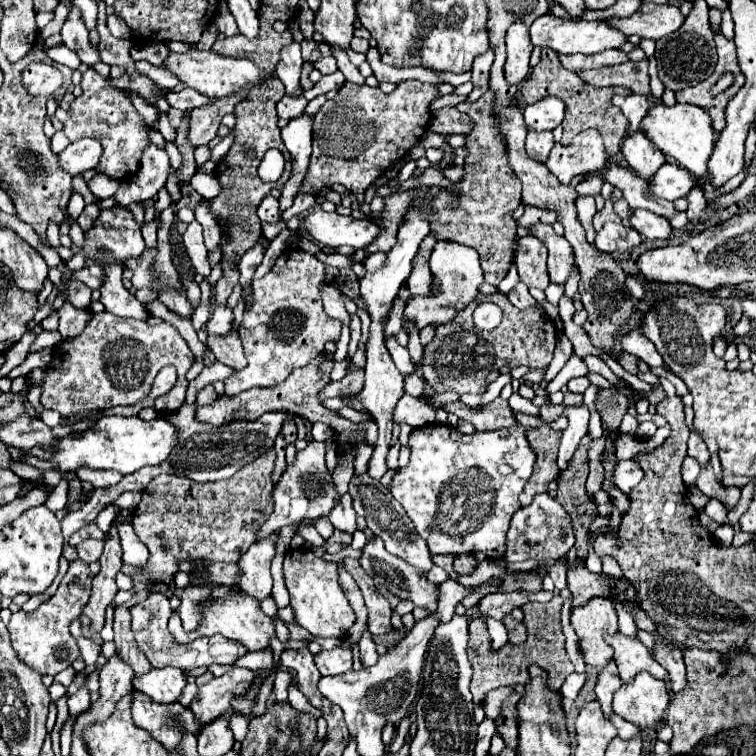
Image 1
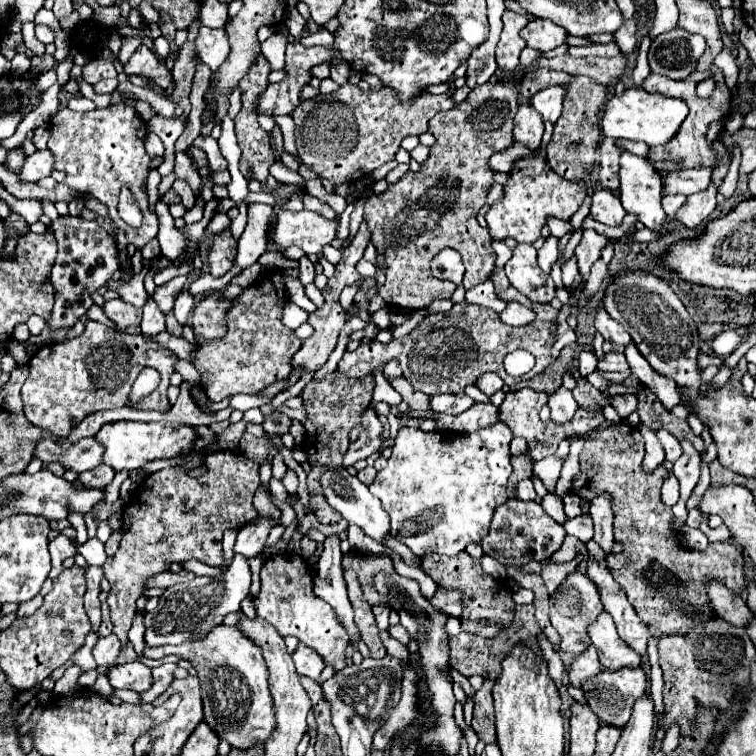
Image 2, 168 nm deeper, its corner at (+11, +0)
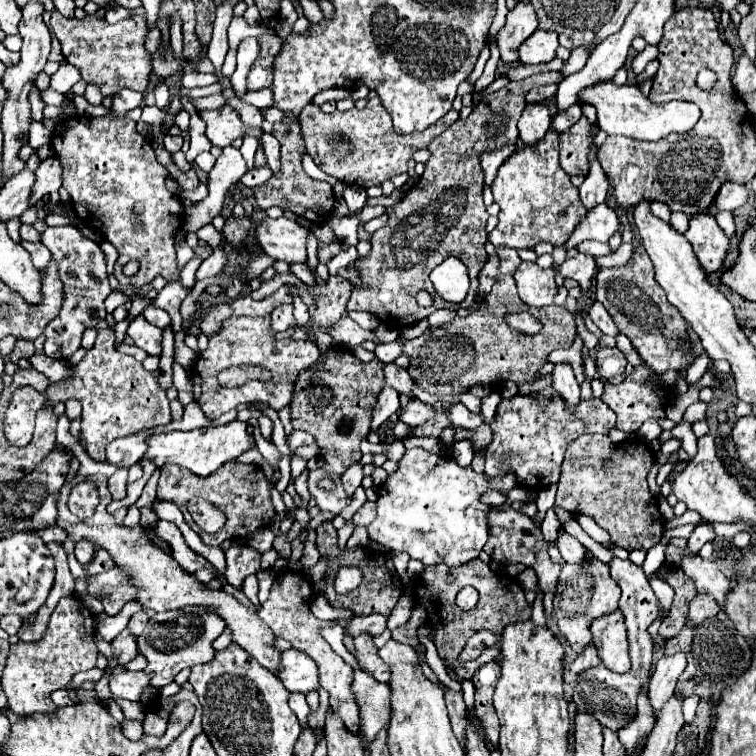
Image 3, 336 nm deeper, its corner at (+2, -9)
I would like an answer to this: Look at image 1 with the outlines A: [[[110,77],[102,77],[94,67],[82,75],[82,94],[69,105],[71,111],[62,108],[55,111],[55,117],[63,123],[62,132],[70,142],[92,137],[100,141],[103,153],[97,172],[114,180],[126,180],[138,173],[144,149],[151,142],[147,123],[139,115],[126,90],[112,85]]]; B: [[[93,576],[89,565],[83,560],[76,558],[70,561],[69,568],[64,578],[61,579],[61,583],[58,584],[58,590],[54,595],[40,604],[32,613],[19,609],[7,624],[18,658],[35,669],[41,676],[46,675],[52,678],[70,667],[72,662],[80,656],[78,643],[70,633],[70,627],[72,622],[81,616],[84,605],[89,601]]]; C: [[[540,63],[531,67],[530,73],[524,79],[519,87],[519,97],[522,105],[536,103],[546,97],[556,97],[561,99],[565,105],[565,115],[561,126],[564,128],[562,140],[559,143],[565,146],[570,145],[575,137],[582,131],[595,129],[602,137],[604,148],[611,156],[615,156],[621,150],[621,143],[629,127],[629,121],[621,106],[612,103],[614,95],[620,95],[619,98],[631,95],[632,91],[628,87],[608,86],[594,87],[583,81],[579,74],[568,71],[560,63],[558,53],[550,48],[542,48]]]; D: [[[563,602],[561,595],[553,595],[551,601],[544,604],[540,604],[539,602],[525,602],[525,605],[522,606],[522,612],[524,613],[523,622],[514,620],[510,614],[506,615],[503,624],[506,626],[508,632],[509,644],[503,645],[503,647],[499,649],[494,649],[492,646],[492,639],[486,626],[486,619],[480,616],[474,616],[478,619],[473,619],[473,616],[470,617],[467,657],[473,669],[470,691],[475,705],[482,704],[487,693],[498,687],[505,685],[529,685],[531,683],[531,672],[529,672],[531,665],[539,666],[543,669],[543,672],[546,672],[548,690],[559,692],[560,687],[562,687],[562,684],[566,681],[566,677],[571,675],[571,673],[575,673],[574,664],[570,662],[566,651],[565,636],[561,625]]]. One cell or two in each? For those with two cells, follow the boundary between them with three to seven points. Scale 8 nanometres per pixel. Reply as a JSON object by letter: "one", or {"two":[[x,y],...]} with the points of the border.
{"A":"one","B":"one","C":"one","D":{"two":[[523,622],[526,636],[518,643],[509,644]]}}

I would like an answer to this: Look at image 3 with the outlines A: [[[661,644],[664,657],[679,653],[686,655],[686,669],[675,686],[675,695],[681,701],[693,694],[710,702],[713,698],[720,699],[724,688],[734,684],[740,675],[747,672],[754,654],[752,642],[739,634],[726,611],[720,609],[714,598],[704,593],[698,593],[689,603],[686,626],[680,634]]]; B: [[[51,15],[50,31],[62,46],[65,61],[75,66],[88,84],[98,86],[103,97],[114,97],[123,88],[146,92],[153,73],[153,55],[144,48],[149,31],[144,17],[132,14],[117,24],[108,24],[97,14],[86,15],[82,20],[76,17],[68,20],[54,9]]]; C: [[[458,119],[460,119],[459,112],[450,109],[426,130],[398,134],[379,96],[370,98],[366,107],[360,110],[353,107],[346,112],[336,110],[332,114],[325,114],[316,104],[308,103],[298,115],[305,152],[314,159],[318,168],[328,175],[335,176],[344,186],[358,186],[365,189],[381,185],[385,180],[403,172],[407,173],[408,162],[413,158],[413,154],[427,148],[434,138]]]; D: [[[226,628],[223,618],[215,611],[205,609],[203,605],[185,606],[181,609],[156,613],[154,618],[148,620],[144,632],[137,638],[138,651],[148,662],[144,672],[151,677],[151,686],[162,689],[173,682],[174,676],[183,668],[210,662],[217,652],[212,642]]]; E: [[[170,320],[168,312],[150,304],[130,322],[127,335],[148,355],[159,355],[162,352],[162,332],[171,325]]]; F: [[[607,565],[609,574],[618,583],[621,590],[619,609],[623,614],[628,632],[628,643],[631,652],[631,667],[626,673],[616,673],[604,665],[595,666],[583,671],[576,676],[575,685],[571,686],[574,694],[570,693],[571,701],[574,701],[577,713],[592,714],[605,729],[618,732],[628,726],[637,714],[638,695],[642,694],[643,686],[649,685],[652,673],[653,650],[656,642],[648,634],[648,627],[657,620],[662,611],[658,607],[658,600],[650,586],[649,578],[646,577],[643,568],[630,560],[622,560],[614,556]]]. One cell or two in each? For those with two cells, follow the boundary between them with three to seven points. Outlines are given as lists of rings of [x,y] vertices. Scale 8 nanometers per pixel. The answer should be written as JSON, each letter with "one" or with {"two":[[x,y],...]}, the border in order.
{"A":"one","B":"one","C":"one","D":"one","E":{"two":[[143,313],[142,315],[148,321],[162,331]]},"F":"one"}

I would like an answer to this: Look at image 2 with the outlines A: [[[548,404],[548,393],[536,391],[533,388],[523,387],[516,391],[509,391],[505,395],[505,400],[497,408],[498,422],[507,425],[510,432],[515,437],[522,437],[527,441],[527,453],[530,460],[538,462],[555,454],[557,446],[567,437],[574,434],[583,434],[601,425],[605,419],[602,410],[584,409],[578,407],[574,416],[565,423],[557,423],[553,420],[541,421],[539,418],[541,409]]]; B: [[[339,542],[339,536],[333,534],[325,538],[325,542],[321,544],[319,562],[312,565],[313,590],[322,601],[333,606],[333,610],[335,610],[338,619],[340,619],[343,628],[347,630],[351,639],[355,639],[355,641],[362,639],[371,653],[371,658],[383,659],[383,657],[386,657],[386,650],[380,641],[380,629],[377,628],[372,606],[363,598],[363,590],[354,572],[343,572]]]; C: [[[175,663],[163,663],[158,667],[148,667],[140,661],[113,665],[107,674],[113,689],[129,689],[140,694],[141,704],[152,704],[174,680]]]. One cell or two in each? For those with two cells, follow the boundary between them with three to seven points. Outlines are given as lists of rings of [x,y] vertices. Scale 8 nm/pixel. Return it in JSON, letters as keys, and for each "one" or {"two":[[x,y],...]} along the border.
{"A":"one","B":{"two":[[344,572],[347,597],[353,611],[353,623],[360,638]]},"C":{"two":[[152,669],[151,684],[139,693]]}}

